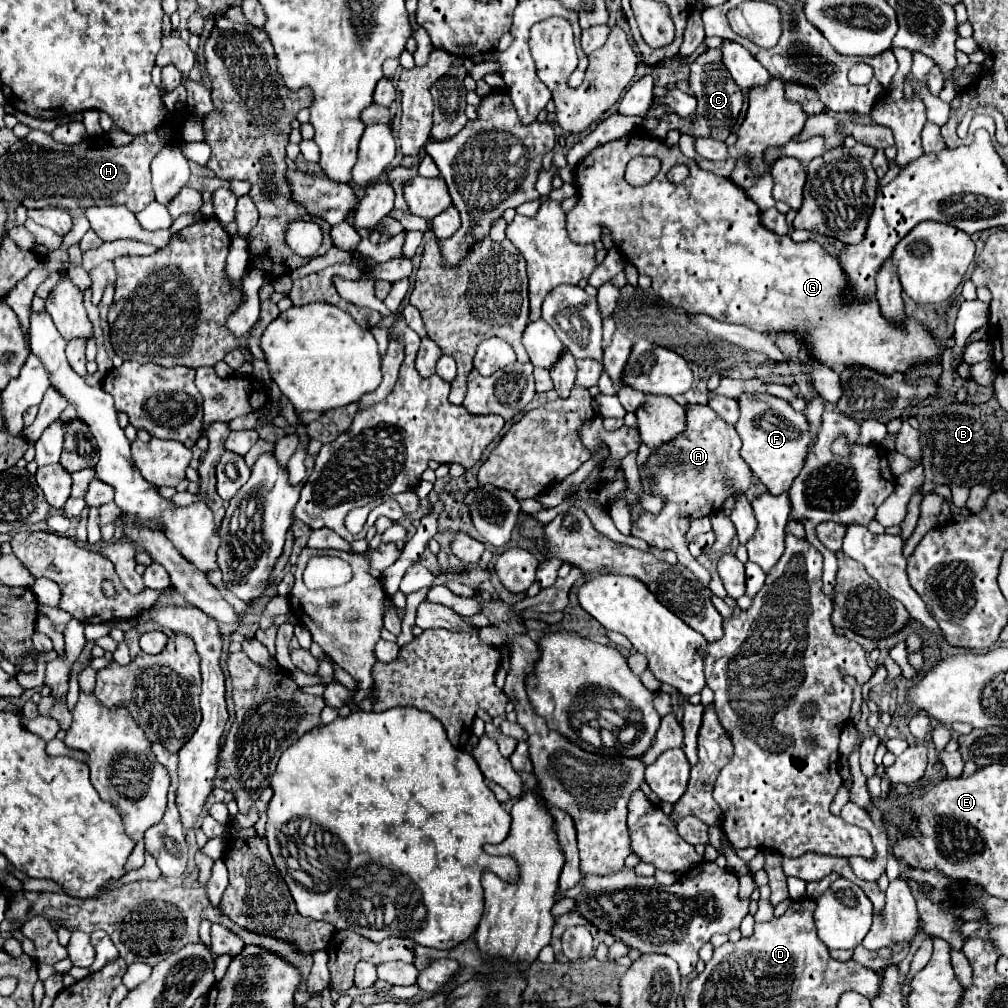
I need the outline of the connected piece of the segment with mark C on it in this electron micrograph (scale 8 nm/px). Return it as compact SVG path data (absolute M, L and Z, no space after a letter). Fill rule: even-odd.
M706 49L692 65L690 65L690 87L698 99L698 109L690 117L678 117L676 113L666 113L660 117L658 129L650 131L652 137L658 137L664 141L666 133L670 129L678 129L682 133L694 135L694 137L712 137L712 139L728 139L732 133L732 127L738 119L738 113L742 109L742 91L740 87L728 77L728 69L722 65L722 53L720 49Z

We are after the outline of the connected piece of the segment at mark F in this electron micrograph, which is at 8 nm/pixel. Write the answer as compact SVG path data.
M742 393L736 401L740 405L740 419L734 427L742 441L740 457L766 485L768 493L786 493L792 481L798 477L800 469L804 467L804 457L810 443L806 417L794 411L788 401L778 399L770 393Z

